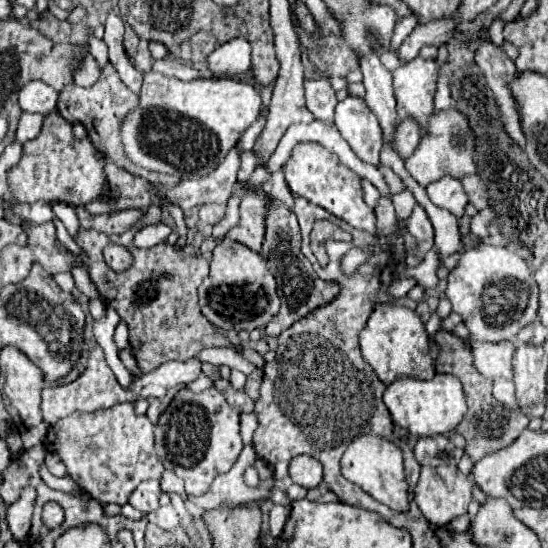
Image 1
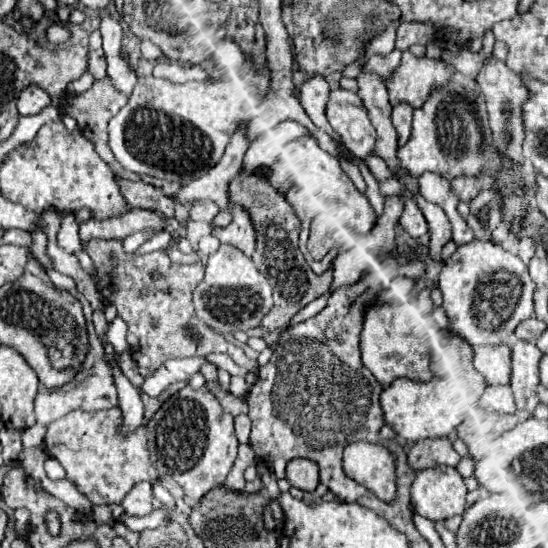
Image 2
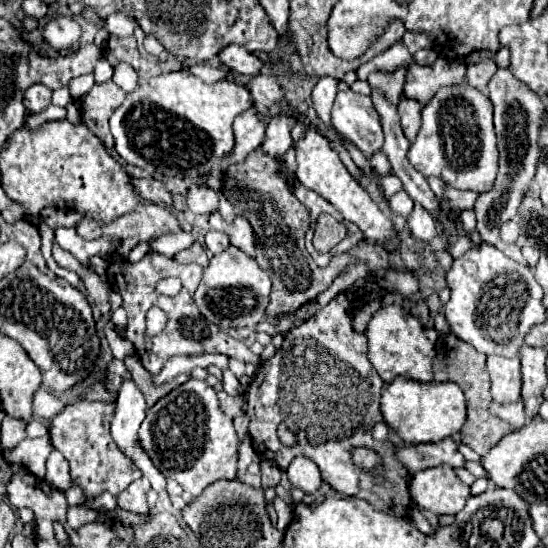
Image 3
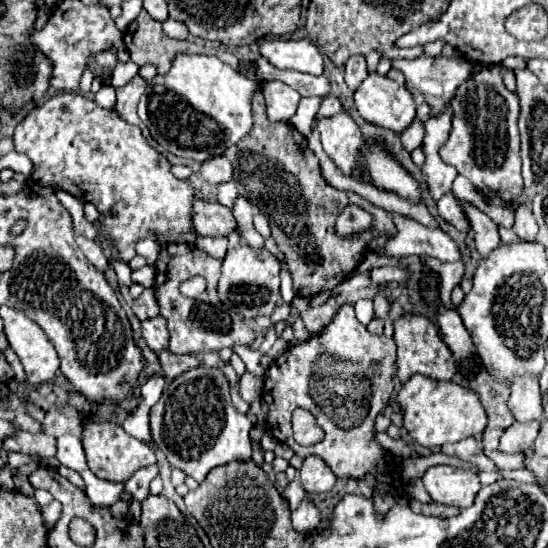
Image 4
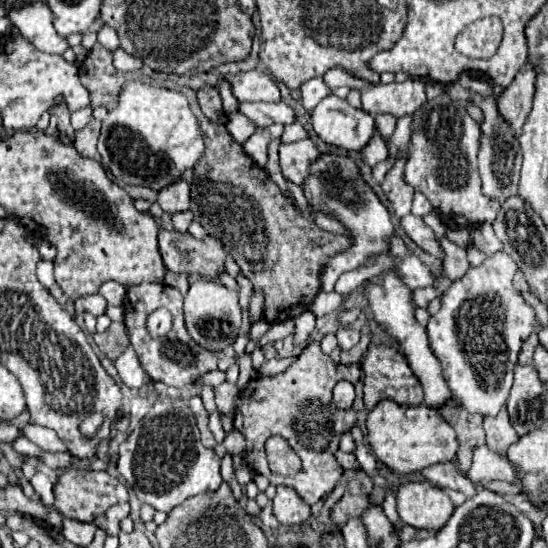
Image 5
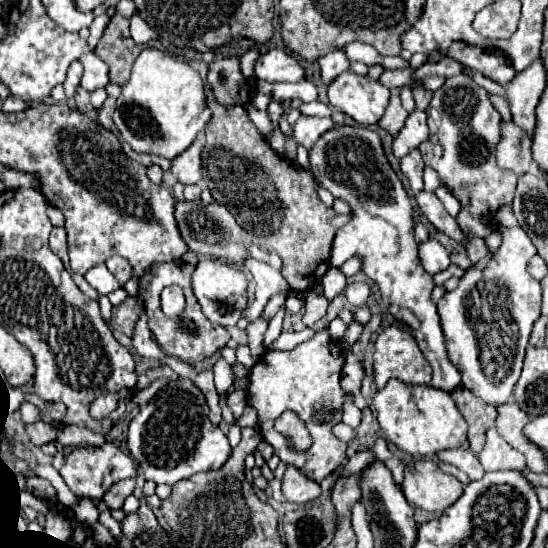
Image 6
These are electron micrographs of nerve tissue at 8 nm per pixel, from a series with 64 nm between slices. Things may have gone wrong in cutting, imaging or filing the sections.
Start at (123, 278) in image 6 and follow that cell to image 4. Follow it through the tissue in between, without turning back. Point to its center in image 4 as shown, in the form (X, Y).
(149, 249)

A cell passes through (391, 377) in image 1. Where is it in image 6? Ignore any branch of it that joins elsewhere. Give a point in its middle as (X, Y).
(396, 355)

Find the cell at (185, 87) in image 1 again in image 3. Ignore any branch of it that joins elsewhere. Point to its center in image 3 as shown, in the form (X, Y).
(174, 124)

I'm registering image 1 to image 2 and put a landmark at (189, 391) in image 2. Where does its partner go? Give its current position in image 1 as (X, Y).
(192, 388)

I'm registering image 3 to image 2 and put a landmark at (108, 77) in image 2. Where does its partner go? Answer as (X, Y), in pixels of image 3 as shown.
(113, 74)

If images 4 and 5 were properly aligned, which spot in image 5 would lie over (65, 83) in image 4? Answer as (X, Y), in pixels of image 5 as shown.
(22, 124)

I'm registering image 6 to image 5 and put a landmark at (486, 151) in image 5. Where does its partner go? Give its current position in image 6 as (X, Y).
(502, 132)

